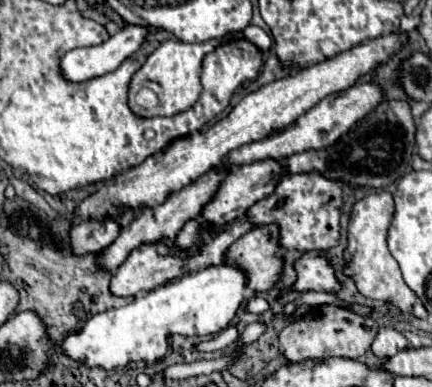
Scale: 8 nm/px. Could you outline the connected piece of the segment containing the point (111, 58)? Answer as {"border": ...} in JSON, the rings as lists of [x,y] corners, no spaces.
{"border":[[[125,25],[117,35],[113,35],[103,45],[73,49],[61,61],[63,75],[69,81],[77,83],[115,71],[127,57],[131,57],[145,43],[147,35],[147,27]]]}

